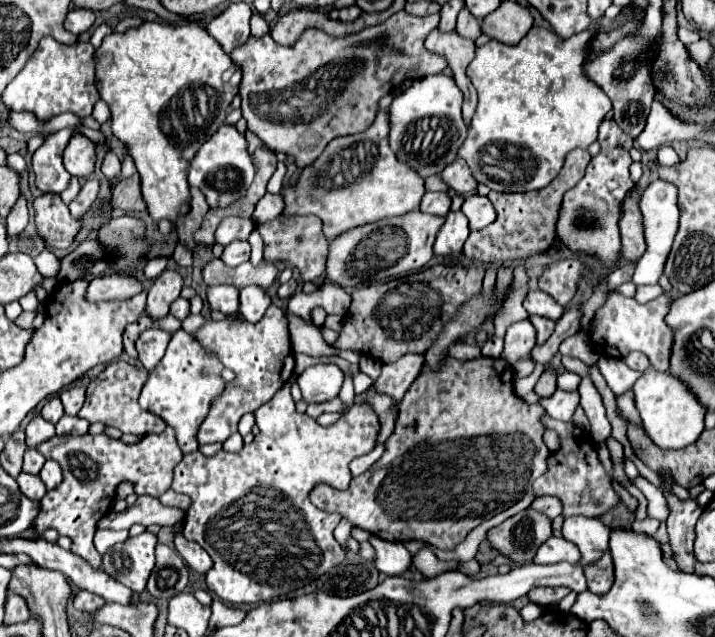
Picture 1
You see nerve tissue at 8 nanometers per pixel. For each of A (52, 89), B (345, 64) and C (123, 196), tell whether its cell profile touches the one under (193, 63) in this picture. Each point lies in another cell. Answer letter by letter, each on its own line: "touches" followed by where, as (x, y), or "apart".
A: touches (95, 82)
B: touches (240, 72)
C: touches (141, 192)

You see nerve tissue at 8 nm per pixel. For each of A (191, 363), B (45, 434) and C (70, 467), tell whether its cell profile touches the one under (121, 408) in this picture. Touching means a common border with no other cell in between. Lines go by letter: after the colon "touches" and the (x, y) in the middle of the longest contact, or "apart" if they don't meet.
A: touches (144, 408)
B: apart
C: touches (154, 433)

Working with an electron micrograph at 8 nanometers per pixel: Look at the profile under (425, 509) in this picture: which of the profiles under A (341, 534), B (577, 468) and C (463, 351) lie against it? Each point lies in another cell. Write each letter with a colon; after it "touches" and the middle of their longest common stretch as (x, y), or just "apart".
A: touches (349, 521)
B: touches (543, 472)
C: touches (463, 360)

